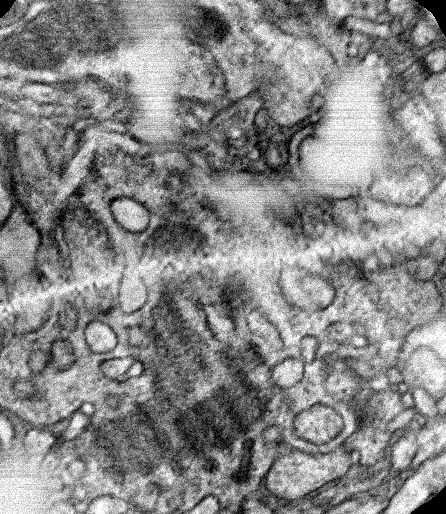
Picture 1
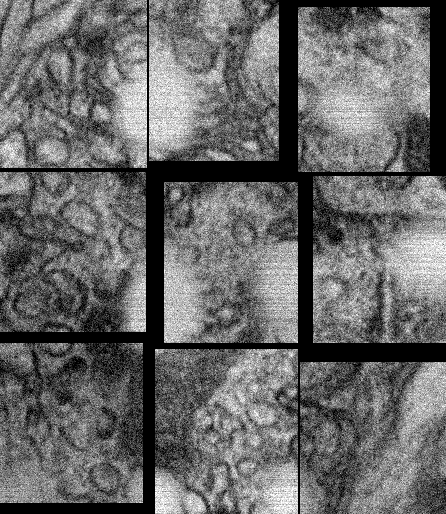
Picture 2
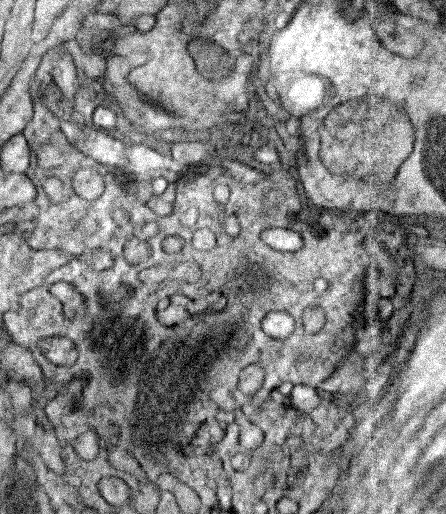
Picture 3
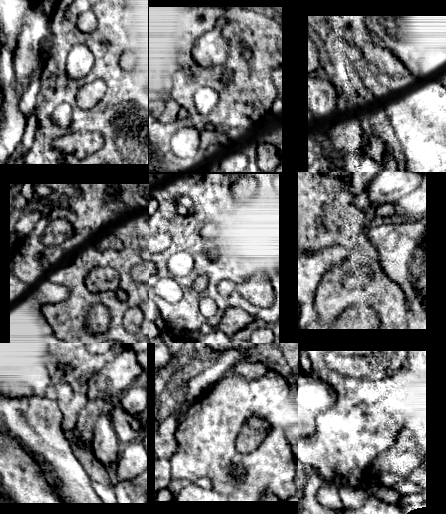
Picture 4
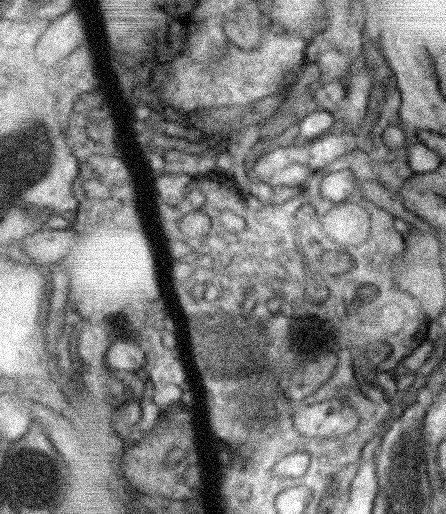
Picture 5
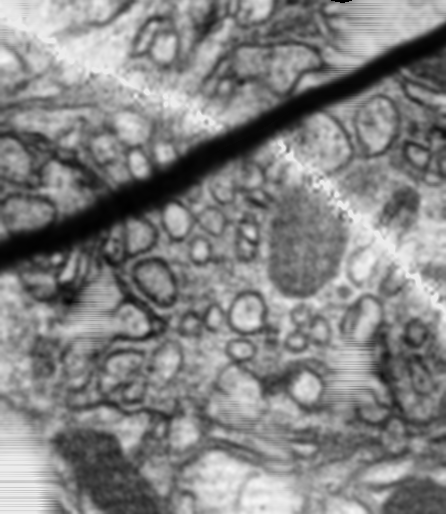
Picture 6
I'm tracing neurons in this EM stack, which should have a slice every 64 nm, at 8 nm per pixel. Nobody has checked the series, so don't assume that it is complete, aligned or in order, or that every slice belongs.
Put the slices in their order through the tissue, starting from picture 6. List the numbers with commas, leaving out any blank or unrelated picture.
6, 5, 4, 3, 2, 1

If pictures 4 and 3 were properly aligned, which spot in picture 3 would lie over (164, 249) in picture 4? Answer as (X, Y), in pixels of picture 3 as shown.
(191, 259)

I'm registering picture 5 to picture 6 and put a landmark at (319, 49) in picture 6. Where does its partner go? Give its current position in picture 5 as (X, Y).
(444, 313)

